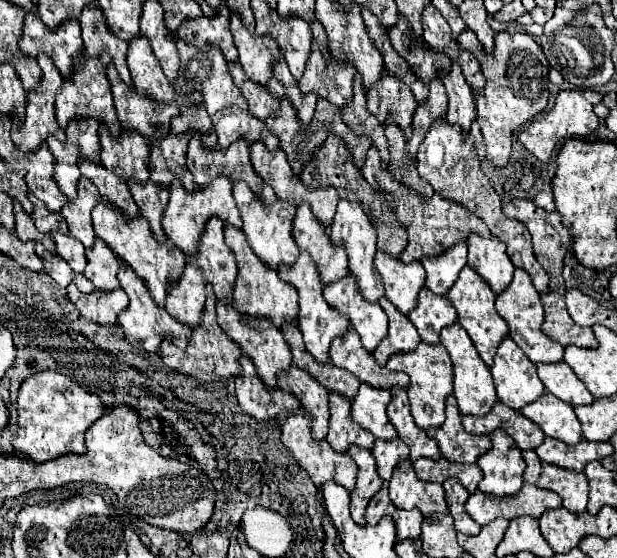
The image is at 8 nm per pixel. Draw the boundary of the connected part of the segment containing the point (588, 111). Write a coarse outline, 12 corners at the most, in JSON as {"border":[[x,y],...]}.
{"border":[[559,91],[555,107],[525,125],[519,141],[549,161],[567,137],[597,129],[601,93]]}

